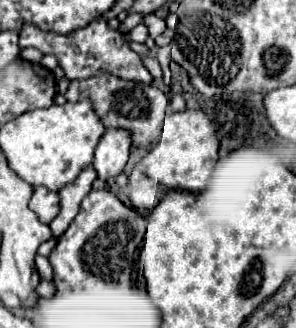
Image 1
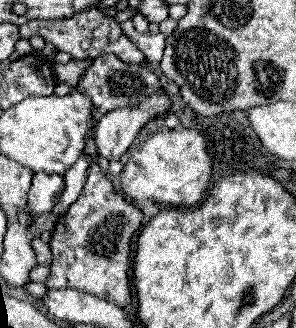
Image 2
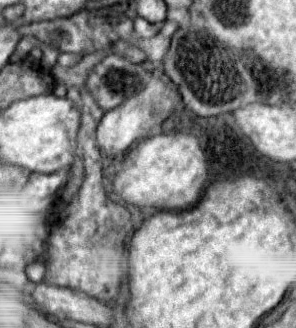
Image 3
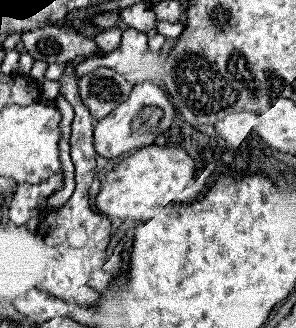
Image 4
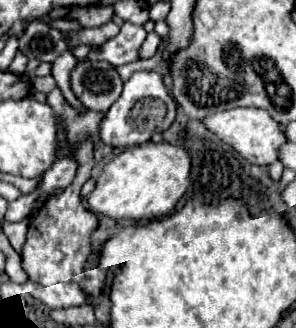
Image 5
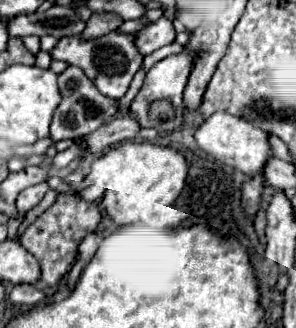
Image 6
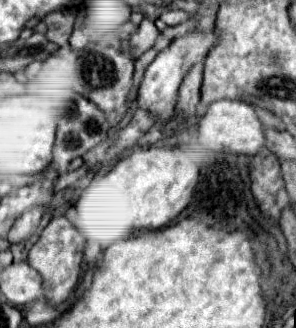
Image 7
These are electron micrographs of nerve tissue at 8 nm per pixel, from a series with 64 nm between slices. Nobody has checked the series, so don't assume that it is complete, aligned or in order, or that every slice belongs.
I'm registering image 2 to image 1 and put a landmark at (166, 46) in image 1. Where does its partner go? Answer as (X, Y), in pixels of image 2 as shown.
(168, 32)

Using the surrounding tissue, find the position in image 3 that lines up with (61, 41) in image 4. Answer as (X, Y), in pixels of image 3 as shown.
(71, 32)

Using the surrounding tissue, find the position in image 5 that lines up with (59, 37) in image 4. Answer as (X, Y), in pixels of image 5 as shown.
(56, 32)

